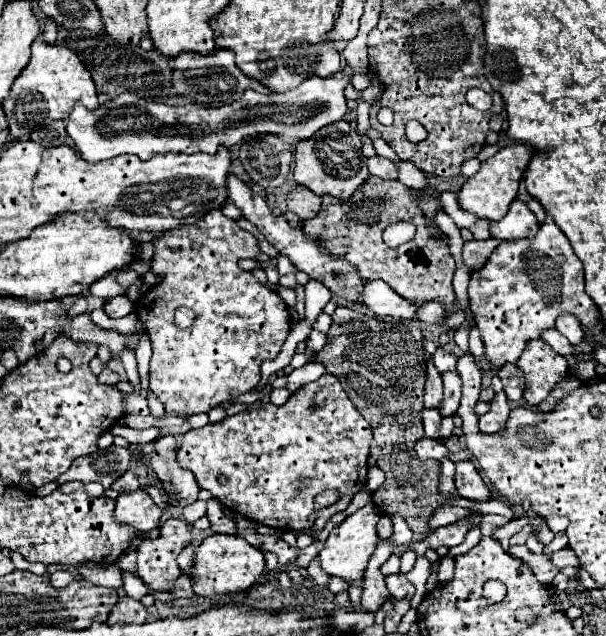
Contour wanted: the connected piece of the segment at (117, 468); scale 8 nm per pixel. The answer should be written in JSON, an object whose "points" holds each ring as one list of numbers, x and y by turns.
{"points":[[108,447,108,449,98,449,90,455,82,455,76,461,72,461,70,469,64,471,56,483,68,483,68,481,98,481,108,489,112,481,116,481,126,469,128,469,130,453,124,447]]}

